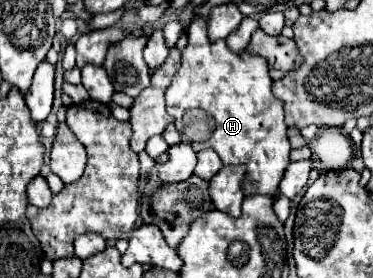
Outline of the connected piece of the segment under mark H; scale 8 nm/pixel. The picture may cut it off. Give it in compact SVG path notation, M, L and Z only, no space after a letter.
M195 17L187 27L187 47L181 53L181 67L165 91L167 113L175 119L175 127L181 131L181 139L185 143L189 143L195 151L217 151L223 165L247 165L247 173L241 185L245 195L263 193L275 197L283 171L289 165L291 147L287 139L287 125L283 121L283 103L273 97L271 83L273 81L269 79L265 59L251 55L249 51L241 51L241 55L231 53L225 41L209 41L207 19Z

